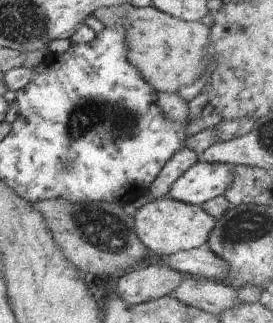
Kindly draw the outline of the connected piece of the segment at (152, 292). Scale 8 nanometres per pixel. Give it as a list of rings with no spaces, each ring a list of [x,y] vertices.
[[[153,259],[146,268],[140,267],[140,269],[132,270],[132,272],[128,272],[120,277],[118,284],[116,284],[115,293],[125,303],[137,305],[150,300],[156,300],[163,296],[168,296],[182,280],[184,280],[184,275],[180,274],[179,271],[174,270],[172,267],[160,265]]]

